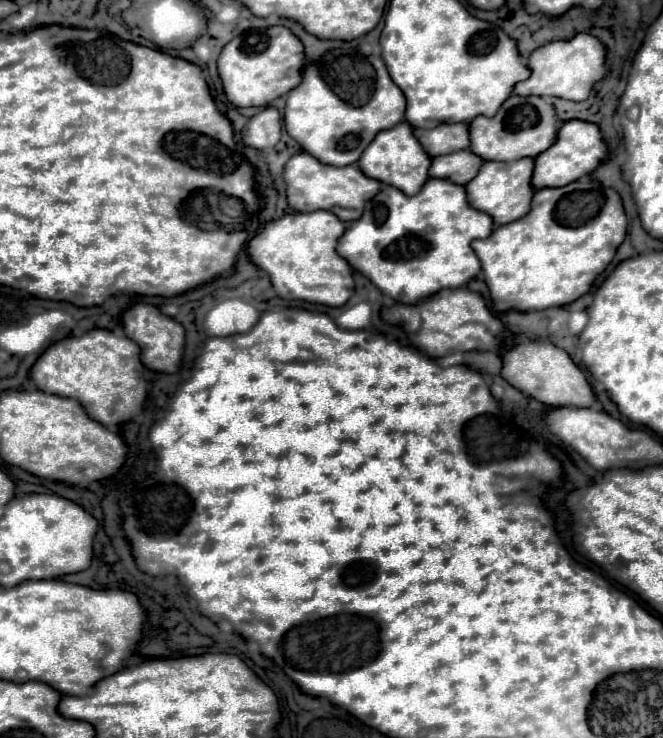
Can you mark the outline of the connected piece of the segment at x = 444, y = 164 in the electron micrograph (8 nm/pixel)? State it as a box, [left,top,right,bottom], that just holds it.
[429,150,483,186]

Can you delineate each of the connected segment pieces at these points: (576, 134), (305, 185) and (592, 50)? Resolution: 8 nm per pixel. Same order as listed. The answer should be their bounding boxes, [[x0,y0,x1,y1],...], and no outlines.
[[533,120,607,190],[283,152,381,222],[513,34,605,100]]

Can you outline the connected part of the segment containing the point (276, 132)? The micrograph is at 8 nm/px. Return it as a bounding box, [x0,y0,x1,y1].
[241,108,281,150]

